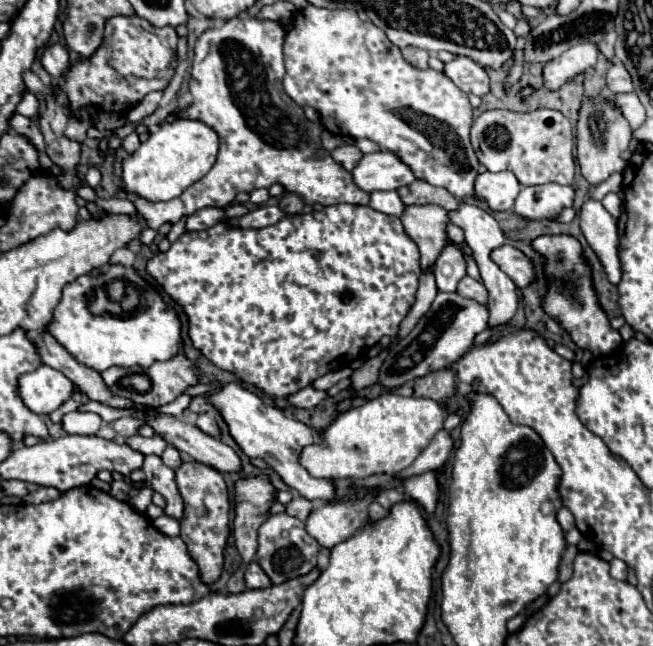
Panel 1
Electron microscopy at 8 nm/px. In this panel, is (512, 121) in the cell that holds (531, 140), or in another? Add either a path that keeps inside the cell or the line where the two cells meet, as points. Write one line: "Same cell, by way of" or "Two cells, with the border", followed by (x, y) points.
Same cell, by way of (518, 134)

